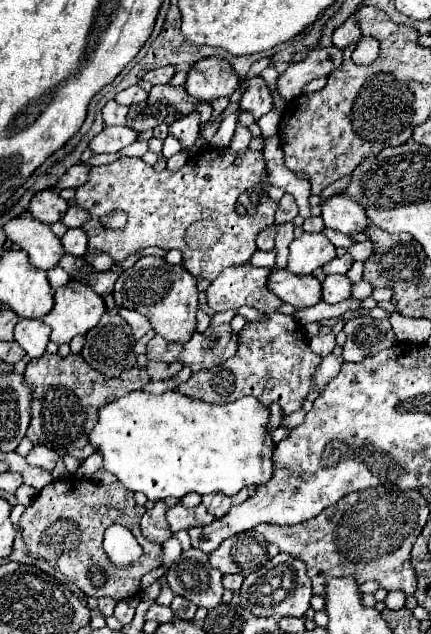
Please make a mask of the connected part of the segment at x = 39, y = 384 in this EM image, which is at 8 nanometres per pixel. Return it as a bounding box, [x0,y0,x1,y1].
[24,354,150,460]

